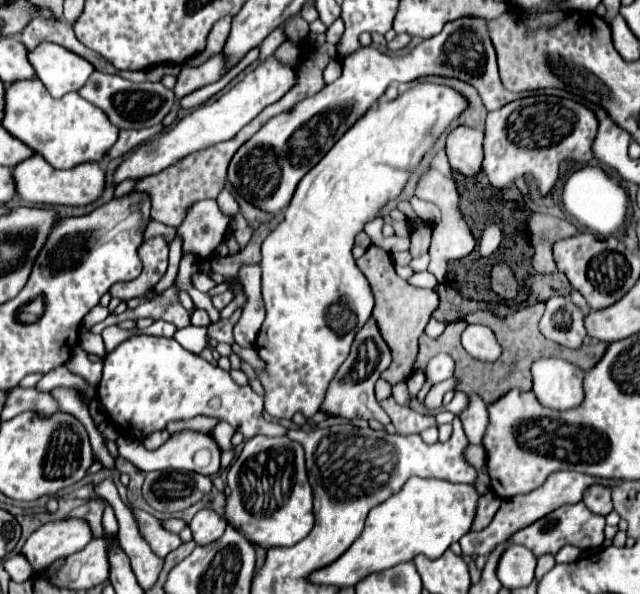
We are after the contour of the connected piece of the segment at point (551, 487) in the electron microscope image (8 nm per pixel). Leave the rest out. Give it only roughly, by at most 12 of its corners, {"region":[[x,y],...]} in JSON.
{"region":[[557,471],[539,489],[505,499],[491,525],[461,537],[463,555],[489,555],[519,529],[605,481]]}

